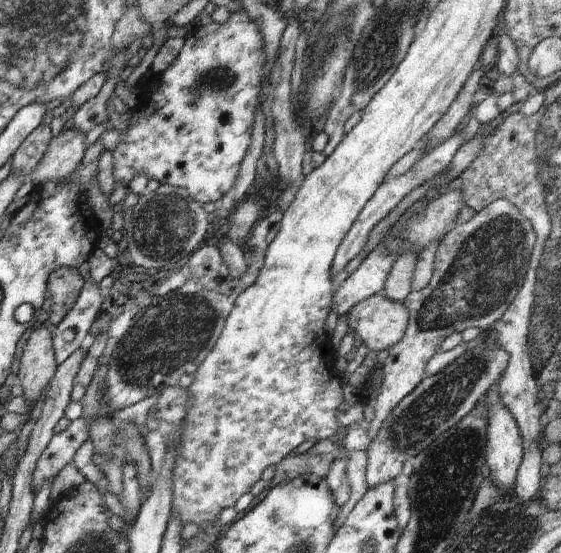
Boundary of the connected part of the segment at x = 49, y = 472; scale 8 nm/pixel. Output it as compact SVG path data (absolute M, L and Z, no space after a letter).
M80 417L58 433L42 453L36 469L32 473L32 488L37 493L46 479L52 479L59 471L70 464L82 443L88 440L88 421Z

